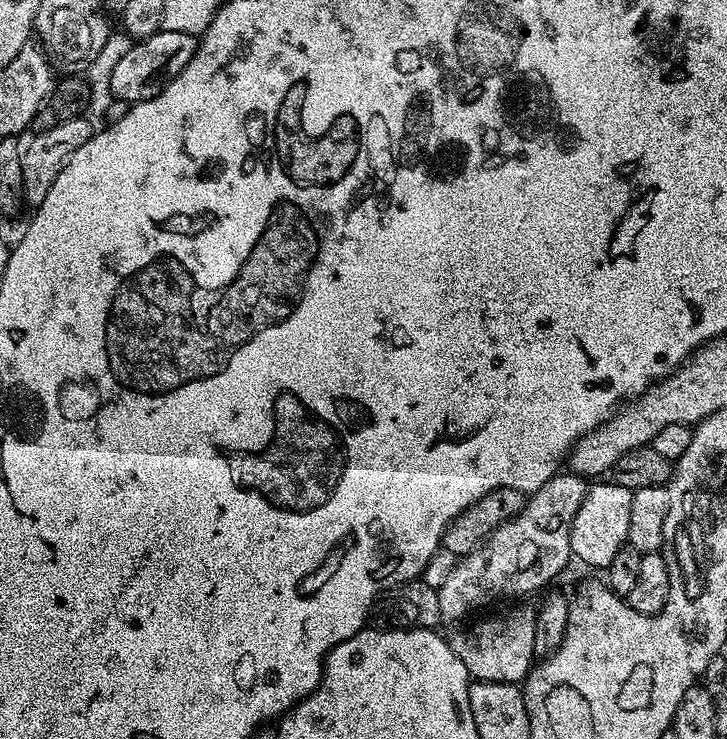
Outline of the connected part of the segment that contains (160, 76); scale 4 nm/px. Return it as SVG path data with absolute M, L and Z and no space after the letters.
M161 30L144 40L136 40L114 65L114 74L110 74L108 85L113 97L129 102L154 98L194 58L197 43L197 37L182 30Z

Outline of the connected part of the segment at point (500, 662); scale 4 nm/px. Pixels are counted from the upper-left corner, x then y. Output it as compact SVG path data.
M512 608L497 616L488 616L465 632L456 632L447 637L448 644L462 658L472 680L520 684L527 677L534 664L534 630L536 629L536 608Z

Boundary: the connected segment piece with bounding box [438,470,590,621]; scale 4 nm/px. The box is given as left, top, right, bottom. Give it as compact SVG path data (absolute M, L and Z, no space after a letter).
M571 470L561 471L550 482L546 482L537 492L525 499L524 508L517 516L512 516L502 526L498 526L487 540L469 556L457 559L448 576L438 589L440 614L445 621L460 620L467 612L476 612L479 608L488 608L507 596L528 596L539 588L547 589L552 579L573 559L570 546L570 530L574 526L574 514L586 498L590 484L585 477L577 476Z

